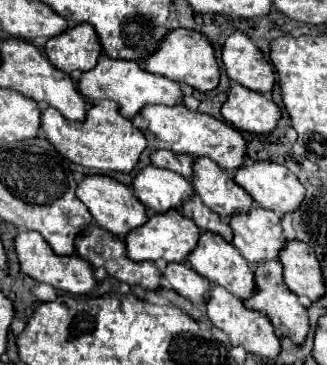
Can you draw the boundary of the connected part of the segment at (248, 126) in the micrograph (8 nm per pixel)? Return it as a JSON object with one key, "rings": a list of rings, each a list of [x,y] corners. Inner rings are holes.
{"rings":[[[232,83],[222,105],[222,117],[242,131],[272,133],[280,119],[280,109],[268,95]]]}

